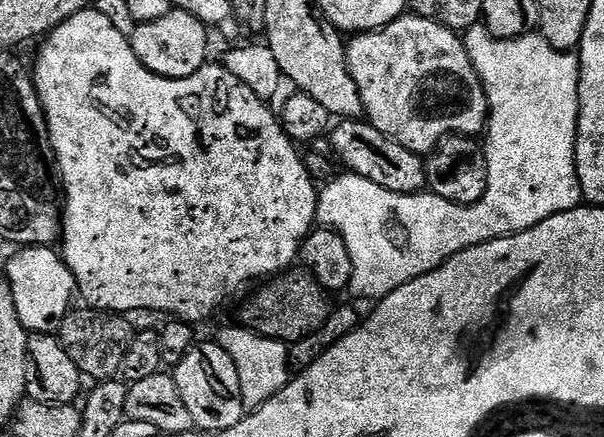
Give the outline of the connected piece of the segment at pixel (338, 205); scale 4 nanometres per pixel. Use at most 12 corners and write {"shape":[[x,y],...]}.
{"shape":[[466,31],[488,187],[459,206],[351,172],[316,221],[385,298],[581,205],[579,57]]}

